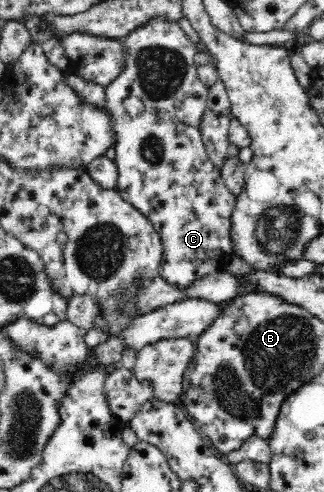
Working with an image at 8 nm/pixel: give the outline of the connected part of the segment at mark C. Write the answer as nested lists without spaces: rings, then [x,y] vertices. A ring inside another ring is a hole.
[[[158,18],[151,20],[143,28],[137,28],[135,32],[131,32],[129,36],[123,37],[119,41],[122,46],[122,53],[124,54],[122,67],[120,68],[119,74],[104,88],[105,112],[107,112],[107,116],[111,117],[111,129],[115,133],[114,162],[118,167],[118,180],[115,187],[122,198],[135,206],[135,208],[138,208],[143,215],[147,216],[159,232],[163,243],[163,254],[158,268],[158,274],[173,284],[180,284],[186,287],[196,278],[210,273],[217,268],[225,267],[225,263],[232,258],[232,248],[229,238],[229,232],[231,232],[230,216],[236,201],[236,196],[233,196],[231,191],[226,187],[226,184],[221,181],[222,176],[220,175],[220,171],[215,169],[215,165],[211,163],[209,156],[206,154],[205,143],[201,139],[202,134],[200,133],[200,128],[202,127],[203,116],[208,112],[207,99],[209,90],[199,78],[198,64],[195,62],[195,56],[201,48],[198,44],[194,44],[187,38],[178,24],[173,24],[166,20],[159,20]]]

